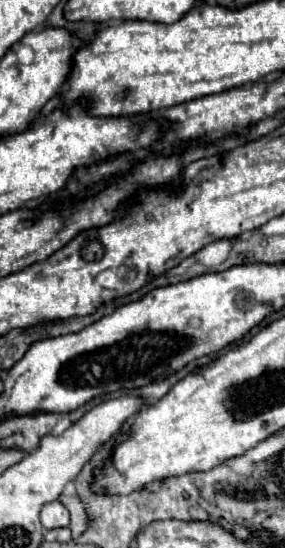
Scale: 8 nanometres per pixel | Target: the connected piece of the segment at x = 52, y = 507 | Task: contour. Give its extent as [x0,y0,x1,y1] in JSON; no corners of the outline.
[42,501,70,529]

